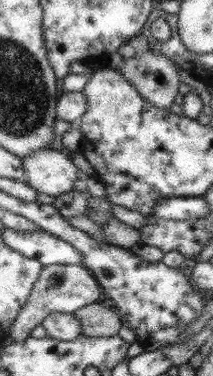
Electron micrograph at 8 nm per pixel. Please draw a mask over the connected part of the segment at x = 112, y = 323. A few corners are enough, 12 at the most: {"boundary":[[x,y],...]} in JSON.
{"boundary":[[100,301],[72,316],[85,337],[111,337],[121,327],[115,310]]}

